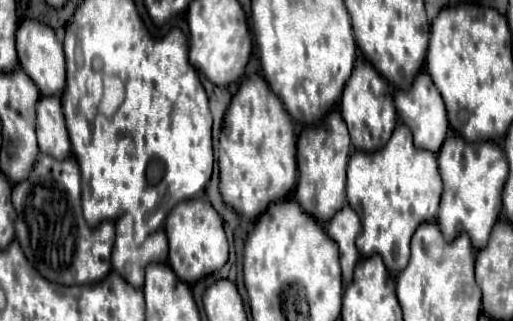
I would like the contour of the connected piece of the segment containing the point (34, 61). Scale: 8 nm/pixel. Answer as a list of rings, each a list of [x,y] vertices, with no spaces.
[[[32,19],[22,21],[16,35],[16,51],[18,51],[20,67],[36,83],[36,87],[40,89],[44,97],[62,95],[62,91],[66,89],[66,65],[64,65],[64,55],[62,55],[62,43],[56,39],[54,29]]]

